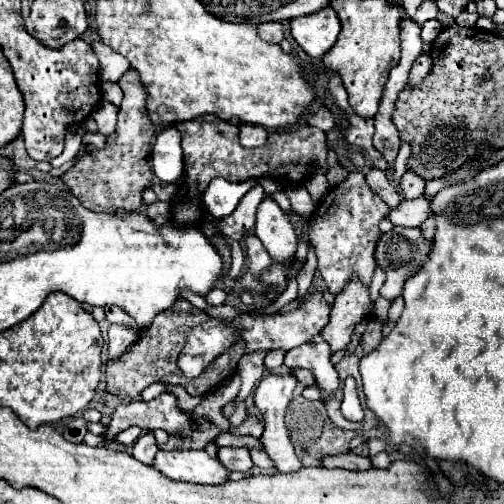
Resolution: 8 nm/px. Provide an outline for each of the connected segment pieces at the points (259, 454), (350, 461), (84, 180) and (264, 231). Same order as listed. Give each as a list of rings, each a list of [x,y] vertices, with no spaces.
[[[250,450],[250,456],[252,456],[254,466],[264,468],[264,470],[274,470],[274,462],[270,460],[270,456],[266,452],[262,452],[262,450]]]
[[[348,452],[348,454],[324,456],[320,460],[320,466],[326,466],[326,468],[346,468],[346,470],[366,470],[372,464],[370,464],[368,458],[362,458],[362,456],[356,456],[356,454]]]
[[[130,68],[118,80],[124,100],[120,104],[118,128],[112,136],[108,136],[106,148],[88,148],[80,162],[62,174],[62,180],[68,184],[72,194],[84,204],[84,208],[94,212],[134,212],[142,206],[142,192],[152,184],[152,168],[148,164],[148,150],[152,146],[152,138],[156,134],[156,126],[146,116],[146,100],[148,94],[140,80],[140,74]]]
[[[264,194],[262,202],[258,206],[254,232],[262,240],[262,244],[270,252],[270,256],[274,258],[274,266],[268,272],[264,272],[264,282],[278,286],[276,292],[268,294],[268,298],[274,300],[286,288],[284,268],[294,258],[298,238],[290,224],[288,214],[278,206],[278,202],[270,194]]]

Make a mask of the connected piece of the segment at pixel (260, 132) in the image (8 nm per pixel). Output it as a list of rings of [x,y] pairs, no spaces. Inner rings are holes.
[[[242,124],[240,126],[240,144],[244,148],[256,148],[266,144],[268,140],[268,132],[262,126],[254,126],[254,124]]]

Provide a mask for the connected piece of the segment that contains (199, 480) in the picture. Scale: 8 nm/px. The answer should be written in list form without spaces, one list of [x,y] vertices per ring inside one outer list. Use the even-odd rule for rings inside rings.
[[[158,450],[154,464],[156,470],[160,470],[170,480],[182,480],[182,482],[196,482],[196,484],[220,484],[226,480],[228,470],[214,458],[206,454],[206,450]]]

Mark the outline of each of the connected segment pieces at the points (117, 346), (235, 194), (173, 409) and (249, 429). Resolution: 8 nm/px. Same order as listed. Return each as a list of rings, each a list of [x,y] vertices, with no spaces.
[[[110,324],[108,328],[108,358],[120,356],[138,338],[138,328],[126,324]]]
[[[214,178],[206,192],[202,194],[202,204],[206,212],[210,212],[214,218],[224,218],[232,214],[240,198],[256,184],[256,180],[248,182],[228,182],[224,178]]]
[[[164,392],[150,402],[132,400],[116,406],[112,412],[112,422],[108,424],[104,436],[112,440],[120,430],[126,430],[130,426],[140,426],[146,432],[166,430],[170,436],[190,436],[192,424],[192,416],[178,406],[178,398],[170,392]]]
[[[248,414],[246,420],[238,428],[230,428],[230,432],[234,432],[234,434],[250,434],[254,438],[260,438],[262,432],[264,432],[264,424],[256,416]]]

